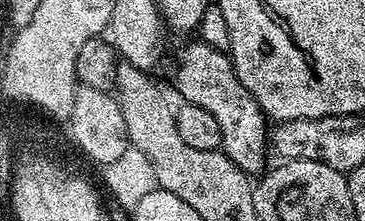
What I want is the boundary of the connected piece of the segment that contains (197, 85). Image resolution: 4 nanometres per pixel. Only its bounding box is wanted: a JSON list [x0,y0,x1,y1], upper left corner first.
[174,42,268,174]

